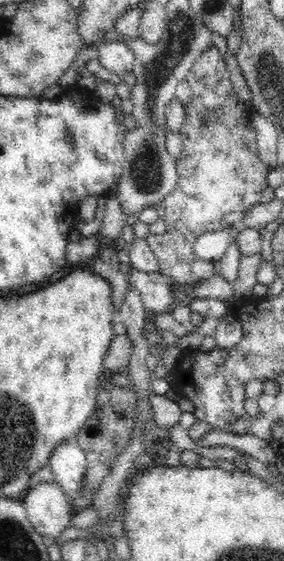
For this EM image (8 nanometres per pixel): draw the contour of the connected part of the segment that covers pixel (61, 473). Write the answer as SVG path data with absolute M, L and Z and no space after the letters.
M77 436L61 442L53 450L49 463L54 480L69 496L83 490L88 460L85 451L79 446Z

